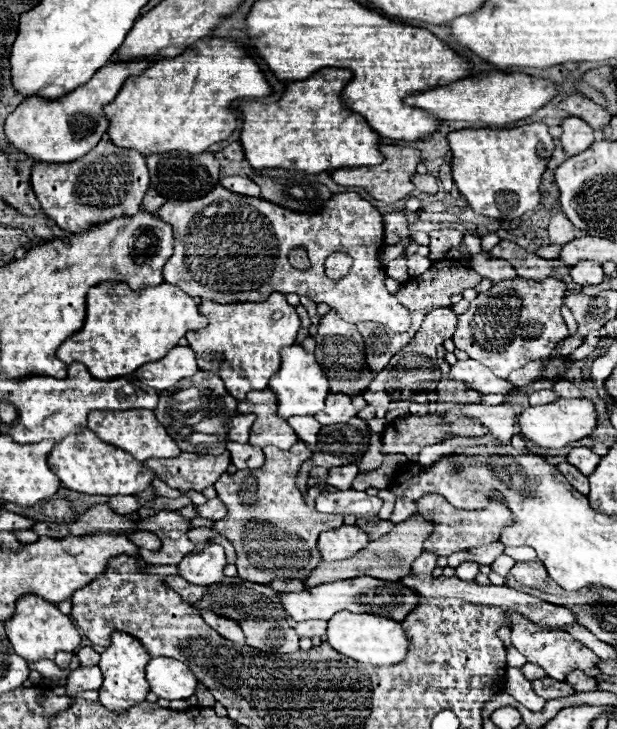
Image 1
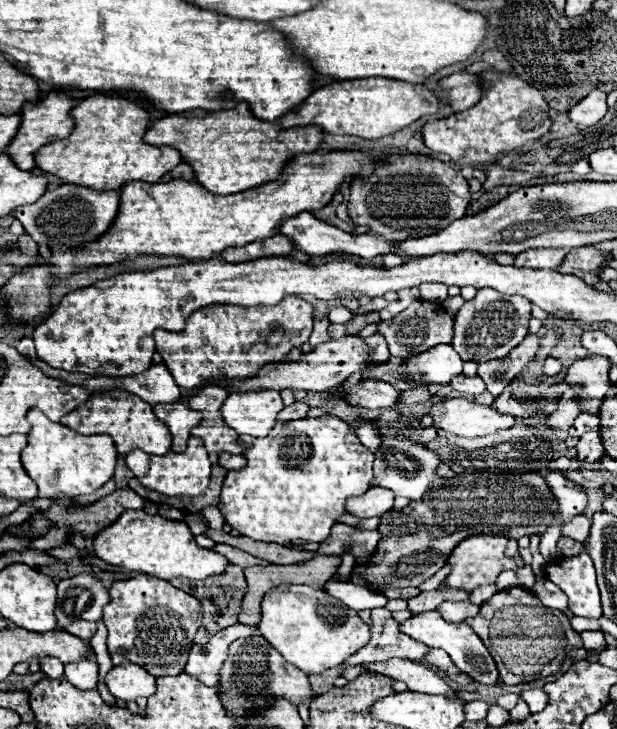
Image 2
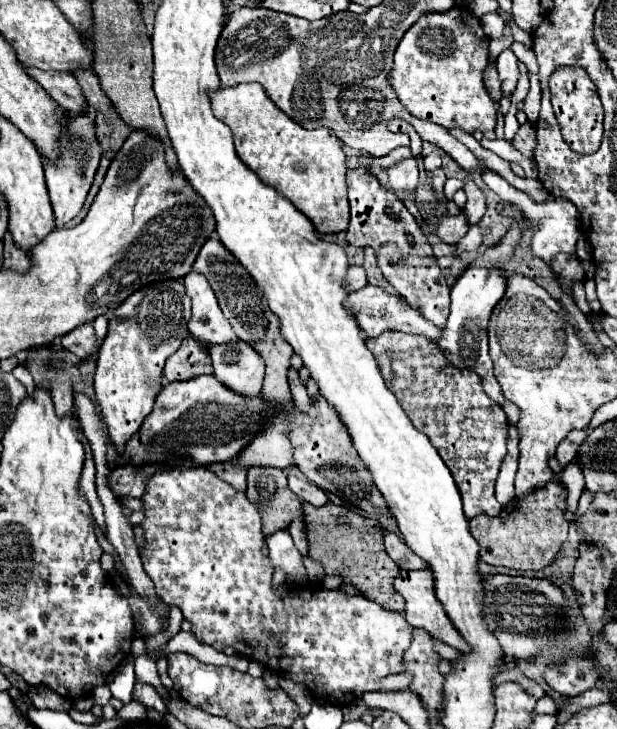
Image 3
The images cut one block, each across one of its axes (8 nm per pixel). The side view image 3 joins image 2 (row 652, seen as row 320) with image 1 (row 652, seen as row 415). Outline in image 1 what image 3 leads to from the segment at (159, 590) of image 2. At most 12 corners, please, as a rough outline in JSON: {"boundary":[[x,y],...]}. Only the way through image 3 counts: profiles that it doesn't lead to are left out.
{"boundary":[[116,632],[100,654],[100,704],[126,710],[148,694],[148,650]]}

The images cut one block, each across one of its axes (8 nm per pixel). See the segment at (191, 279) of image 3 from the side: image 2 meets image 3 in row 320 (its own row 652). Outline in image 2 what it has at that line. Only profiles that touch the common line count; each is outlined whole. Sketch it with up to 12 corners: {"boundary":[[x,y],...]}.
{"boundary":[[236,624],[190,648],[186,672],[216,686],[228,648],[256,626]]}

